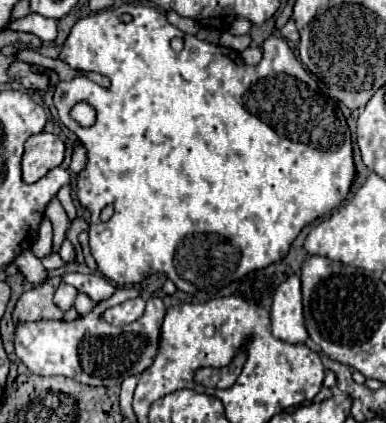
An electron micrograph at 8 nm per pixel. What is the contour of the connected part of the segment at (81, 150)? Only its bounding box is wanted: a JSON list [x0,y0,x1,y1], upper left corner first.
[70,145,87,173]

